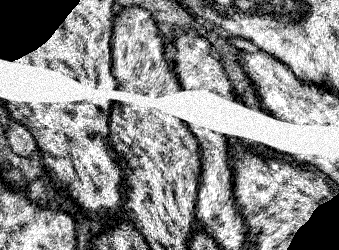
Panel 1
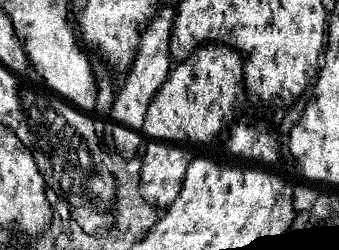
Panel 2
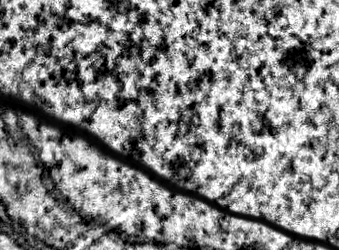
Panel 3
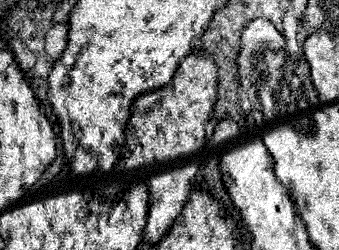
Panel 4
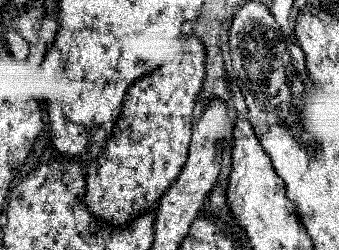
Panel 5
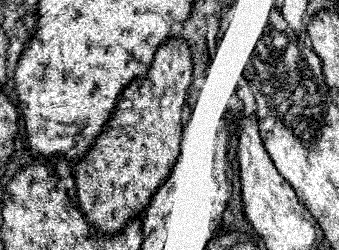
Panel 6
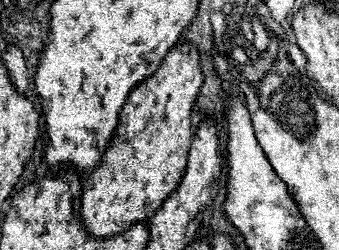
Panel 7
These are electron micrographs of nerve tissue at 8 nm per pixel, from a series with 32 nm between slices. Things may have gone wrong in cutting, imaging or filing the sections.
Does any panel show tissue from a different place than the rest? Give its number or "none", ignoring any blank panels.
3

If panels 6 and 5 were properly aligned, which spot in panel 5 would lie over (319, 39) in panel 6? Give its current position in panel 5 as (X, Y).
(305, 33)

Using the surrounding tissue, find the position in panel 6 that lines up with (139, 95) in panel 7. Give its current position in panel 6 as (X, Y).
(133, 96)

